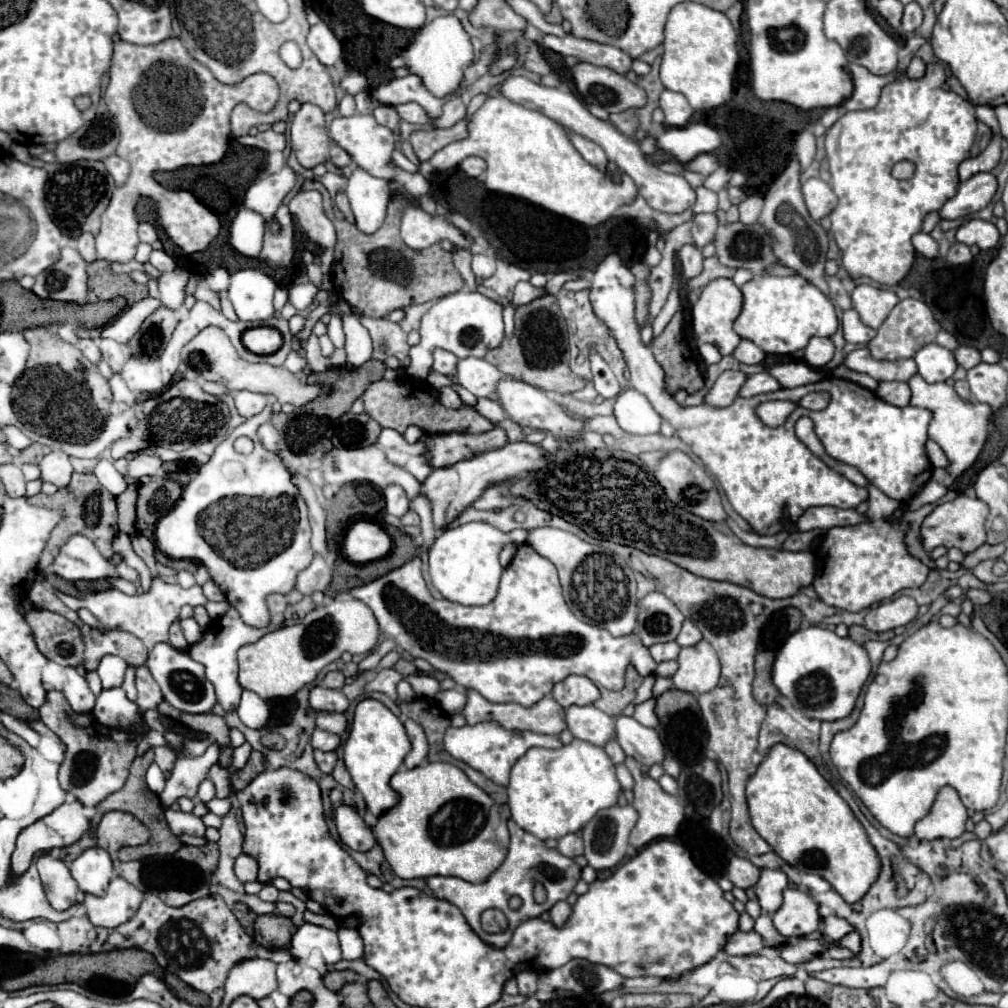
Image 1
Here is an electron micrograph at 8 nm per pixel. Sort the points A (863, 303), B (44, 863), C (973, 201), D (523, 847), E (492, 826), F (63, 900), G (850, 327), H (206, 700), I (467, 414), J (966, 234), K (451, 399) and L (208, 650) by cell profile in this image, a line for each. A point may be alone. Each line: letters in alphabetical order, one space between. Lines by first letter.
A
B F
C
D
E
G
H
I
J
K
L

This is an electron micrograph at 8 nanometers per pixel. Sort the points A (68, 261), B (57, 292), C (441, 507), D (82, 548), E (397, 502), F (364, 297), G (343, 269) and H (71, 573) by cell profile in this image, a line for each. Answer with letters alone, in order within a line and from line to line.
A B
C
D H
E
F G

